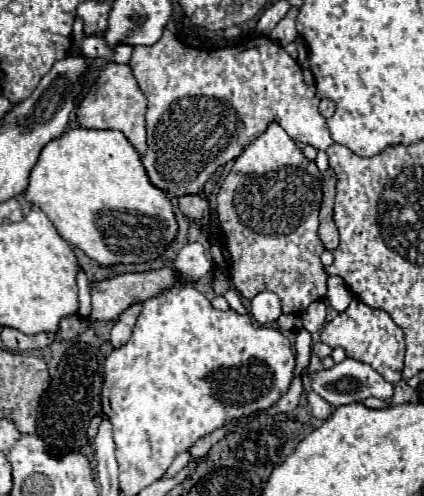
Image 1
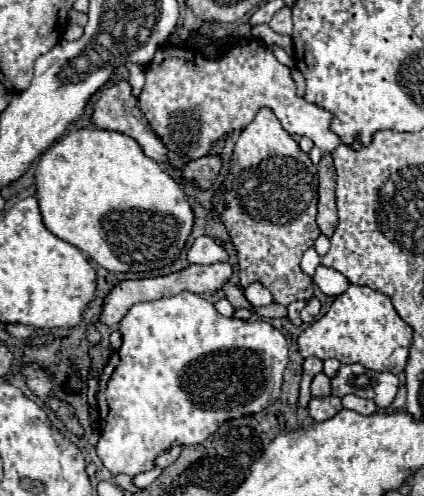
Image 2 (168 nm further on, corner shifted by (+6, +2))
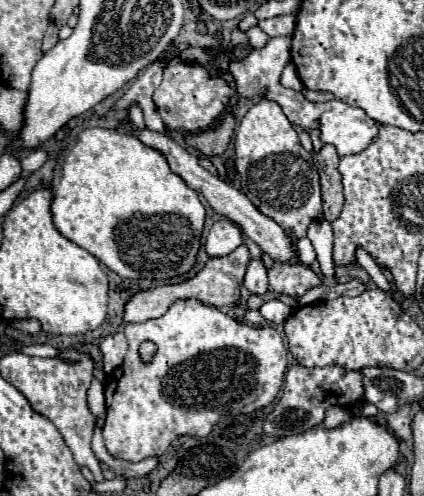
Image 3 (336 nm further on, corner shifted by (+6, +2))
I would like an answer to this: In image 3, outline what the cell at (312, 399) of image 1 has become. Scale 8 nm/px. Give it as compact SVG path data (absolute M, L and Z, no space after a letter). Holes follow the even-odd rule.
M330 407L330 409L326 409L326 417L324 417L324 427L328 427L328 429L332 429L332 427L336 427L336 425L340 425L342 421L348 421L352 417L352 413L348 411L348 409L344 409L344 407Z

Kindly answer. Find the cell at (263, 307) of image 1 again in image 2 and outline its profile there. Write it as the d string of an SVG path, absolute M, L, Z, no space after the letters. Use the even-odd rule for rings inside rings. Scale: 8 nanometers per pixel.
M260 283L248 285L248 289L244 289L244 293L246 293L246 299L248 299L252 305L256 305L256 307L260 307L260 305L270 305L270 303L272 303L270 291L268 291L264 285L260 285Z

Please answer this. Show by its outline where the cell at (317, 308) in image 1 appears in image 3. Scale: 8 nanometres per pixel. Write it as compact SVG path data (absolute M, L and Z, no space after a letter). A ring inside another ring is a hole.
M268 301L260 307L260 315L268 321L268 323L274 323L274 325L280 325L280 323L286 323L290 317L292 317L294 309L284 305L282 301Z

